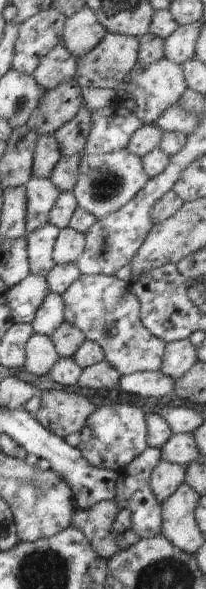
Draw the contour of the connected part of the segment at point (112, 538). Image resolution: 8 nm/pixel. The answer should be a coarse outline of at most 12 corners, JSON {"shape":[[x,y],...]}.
{"shape":[[118,501],[77,507],[70,521],[107,562],[120,552]]}

